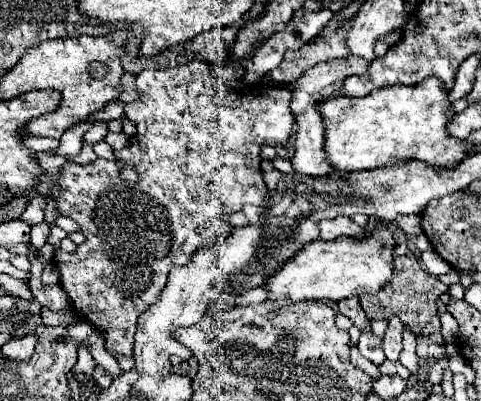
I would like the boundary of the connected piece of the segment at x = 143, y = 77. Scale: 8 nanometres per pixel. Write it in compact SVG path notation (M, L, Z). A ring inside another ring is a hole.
M191 62L191 64L183 64L177 68L169 68L163 72L153 72L153 70L143 70L137 74L137 82L135 82L137 92L141 94L135 102L125 104L125 116L129 120L135 122L137 126L137 134L129 140L129 146L123 150L115 150L115 162L109 160L93 160L85 166L73 164L73 162L65 162L59 170L59 176L55 178L55 188L49 192L49 196L57 202L57 208L63 216L75 220L81 226L81 232L85 234L85 242L79 244L75 248L75 252L65 252L65 250L57 250L57 268L61 274L61 286L67 292L67 296L71 298L71 304L77 312L79 318L87 320L89 324L93 324L97 330L103 332L105 336L105 346L107 350L117 356L131 356L131 346L133 346L133 334L135 334L135 324L141 312L145 312L161 294L163 286L167 284L167 274L171 266L183 266L189 262L191 254L199 248L199 246L207 246L211 242L215 242L213 238L221 238L227 236L231 232L231 224L229 224L229 216L233 212L239 212L243 204L259 204L265 198L265 182L263 182L263 172L259 168L259 148L265 146L267 142L279 142L279 144L287 144L293 126L295 126L295 118L291 116L289 110L289 102L291 102L291 90L283 86L265 86L265 84L253 84L253 86L245 86L245 88L237 88L231 90L225 84L216 84L216 80L210 74L210 64L207 62ZM125 164L131 164L137 174L139 180L135 184L121 180L121 170Z

